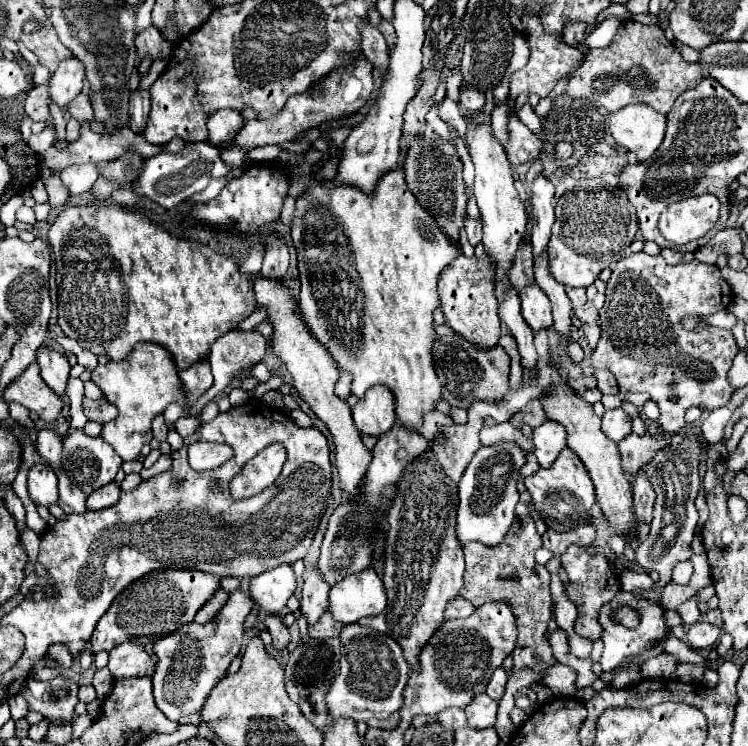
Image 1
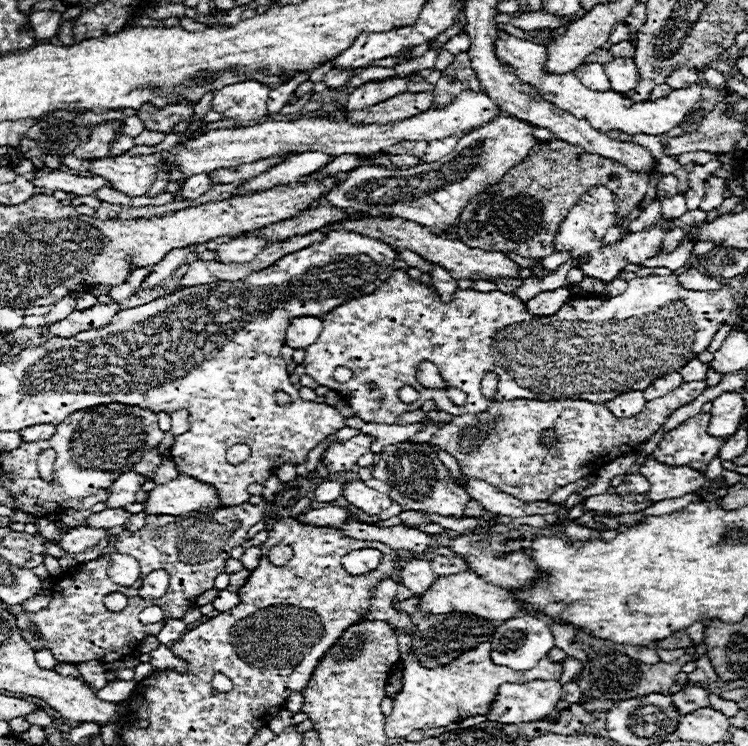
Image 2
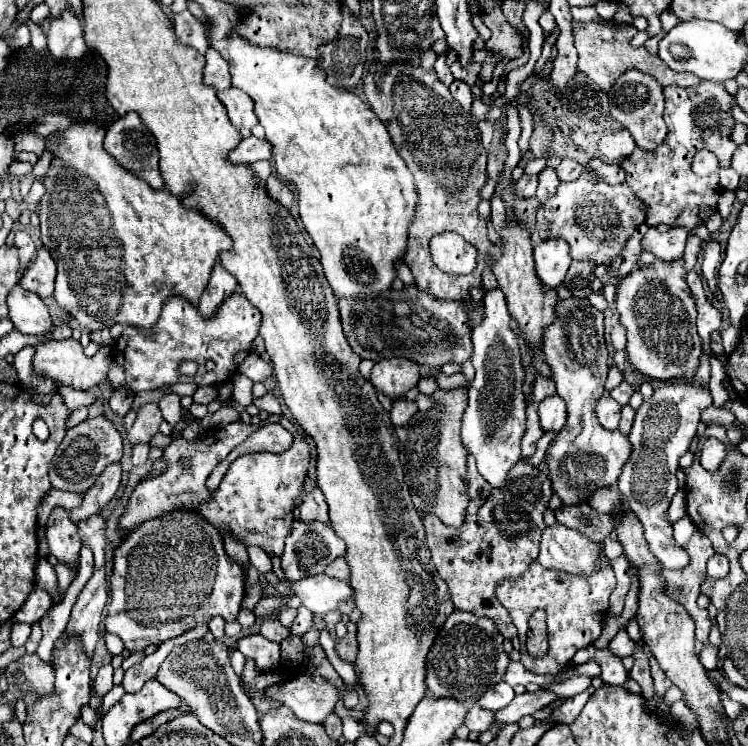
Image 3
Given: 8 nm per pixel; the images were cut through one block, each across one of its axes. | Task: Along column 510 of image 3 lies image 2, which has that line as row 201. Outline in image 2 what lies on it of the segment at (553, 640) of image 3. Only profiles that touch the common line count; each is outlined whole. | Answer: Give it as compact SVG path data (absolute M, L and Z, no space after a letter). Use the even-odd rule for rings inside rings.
M594 186L586 194L582 194L578 204L568 212L566 220L558 228L558 236L554 238L554 246L556 246L556 252L570 252L570 258L586 256L586 260L578 266L584 272L584 276L600 278L604 282L610 282L620 274L620 268L624 264L630 264L630 262L632 264L642 264L648 258L658 256L660 246L662 246L662 238L664 238L666 232L670 232L670 222L672 222L672 218L660 216L654 224L646 226L644 230L632 232L624 240L604 244L602 240L604 240L606 230L618 224L616 200L614 200L614 192L610 188Z

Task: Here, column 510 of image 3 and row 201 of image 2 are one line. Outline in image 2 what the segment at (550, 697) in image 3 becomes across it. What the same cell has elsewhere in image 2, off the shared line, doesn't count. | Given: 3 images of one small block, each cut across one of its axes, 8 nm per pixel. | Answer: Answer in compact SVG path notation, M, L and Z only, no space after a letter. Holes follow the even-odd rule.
M710 178L706 182L706 196L700 204L700 210L710 212L714 208L718 208L724 202L724 190L726 190L726 182L718 180L718 178Z

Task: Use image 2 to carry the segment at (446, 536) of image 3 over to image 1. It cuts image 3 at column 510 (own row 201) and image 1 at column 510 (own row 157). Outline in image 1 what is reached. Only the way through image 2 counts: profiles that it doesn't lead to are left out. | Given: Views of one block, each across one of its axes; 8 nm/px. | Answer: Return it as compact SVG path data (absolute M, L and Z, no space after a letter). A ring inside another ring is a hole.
M516 518L502 544L494 548L488 548L478 542L470 542L464 546L466 572L460 596L470 600L476 608L492 600L506 600L512 604L518 624L518 640L512 652L514 656L512 674L520 670L532 670L544 674L546 670L558 664L548 644L548 622L552 618L550 572L544 566L538 566L534 560L534 552L540 546L542 540L540 534L536 532L536 524L532 518Z

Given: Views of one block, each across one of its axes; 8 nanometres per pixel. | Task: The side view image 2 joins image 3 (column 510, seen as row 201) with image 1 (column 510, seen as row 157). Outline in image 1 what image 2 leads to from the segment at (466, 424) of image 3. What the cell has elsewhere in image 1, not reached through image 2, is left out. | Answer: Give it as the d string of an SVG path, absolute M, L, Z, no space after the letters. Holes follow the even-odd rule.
M506 444L506 452L496 446L482 446L472 462L468 464L462 480L458 482L458 542L466 546L468 542L480 542L484 546L498 546L508 534L516 514L514 506L518 504L516 482L520 478L520 468L526 464L524 454L518 446Z

